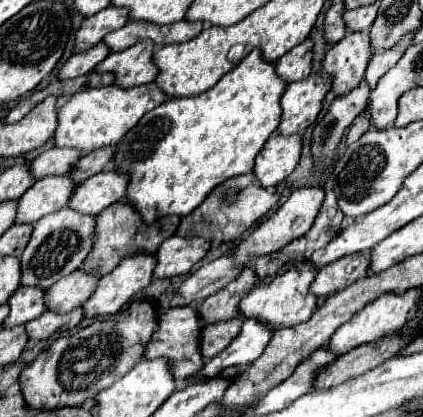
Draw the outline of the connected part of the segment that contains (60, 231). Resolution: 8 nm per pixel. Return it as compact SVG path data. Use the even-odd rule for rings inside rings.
M72 207L42 217L32 231L30 243L22 253L22 285L52 287L58 279L82 267L90 247L94 245L94 219L96 215L82 215Z

